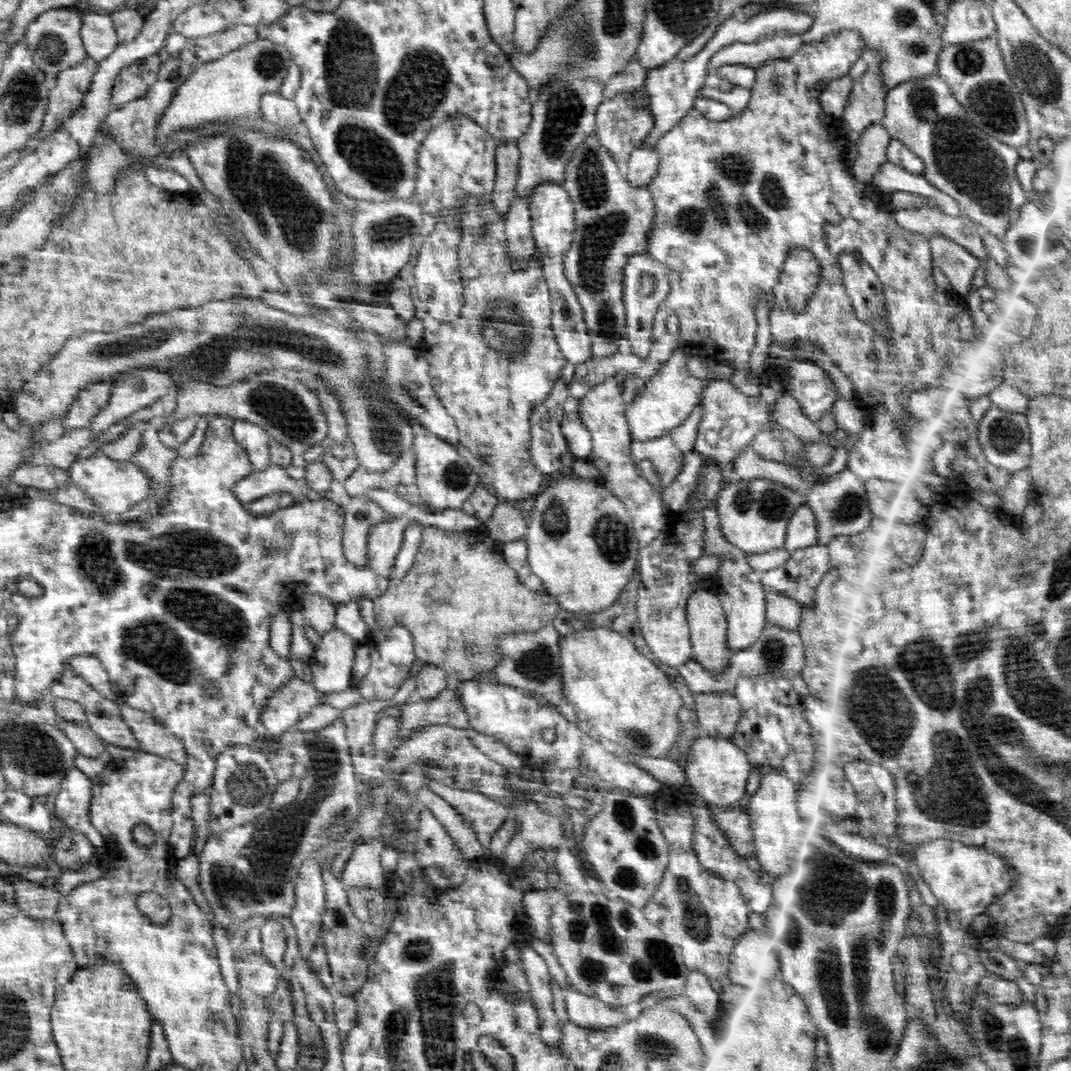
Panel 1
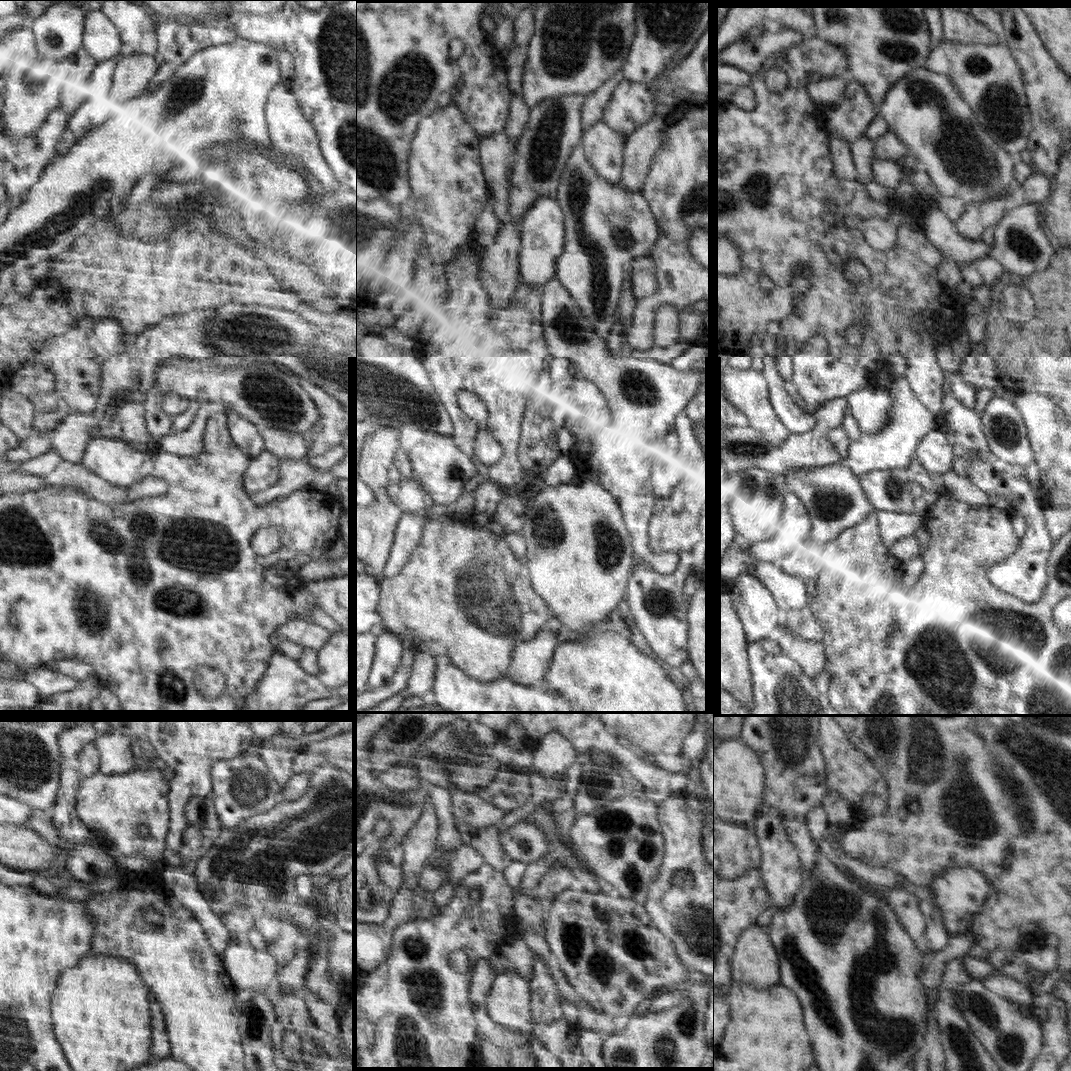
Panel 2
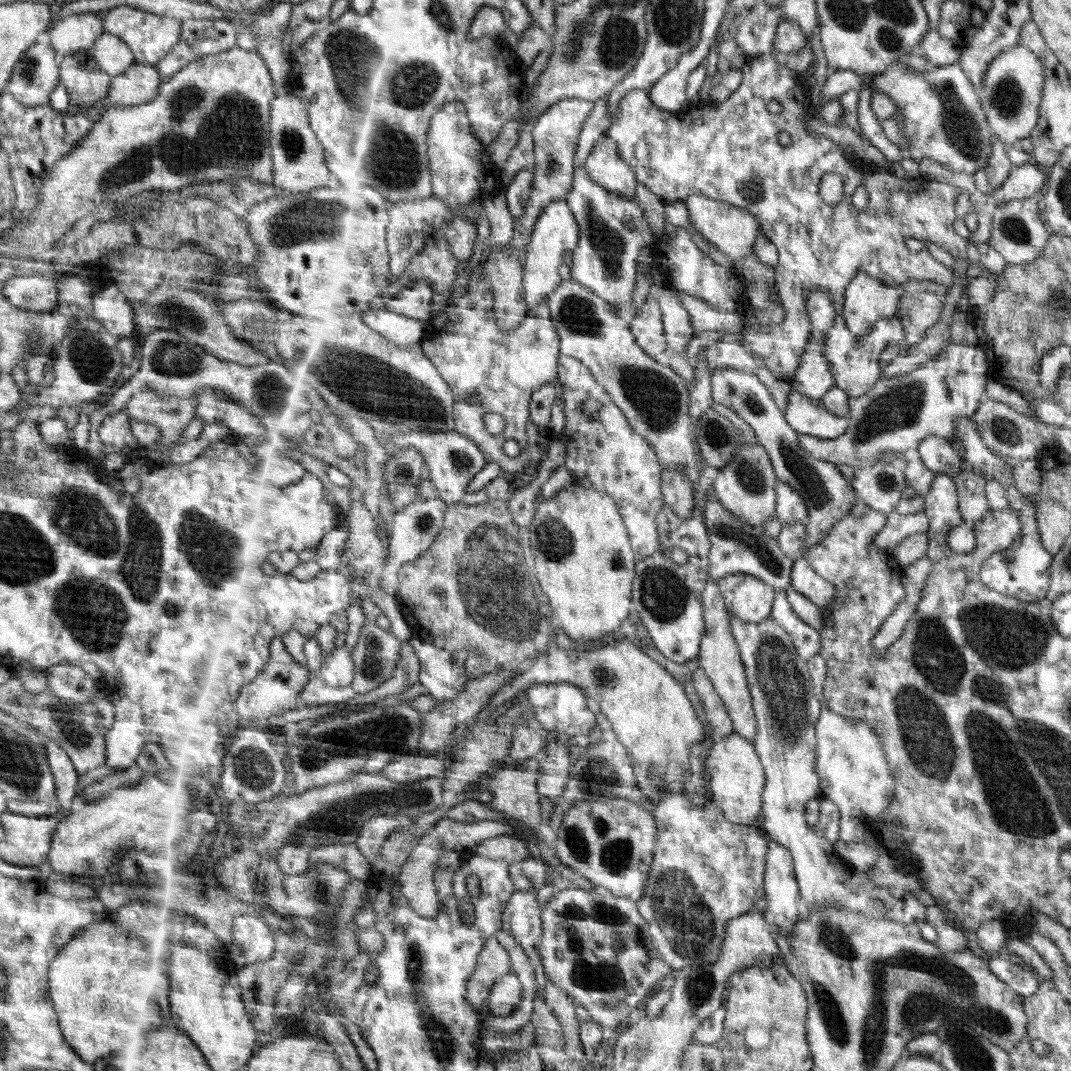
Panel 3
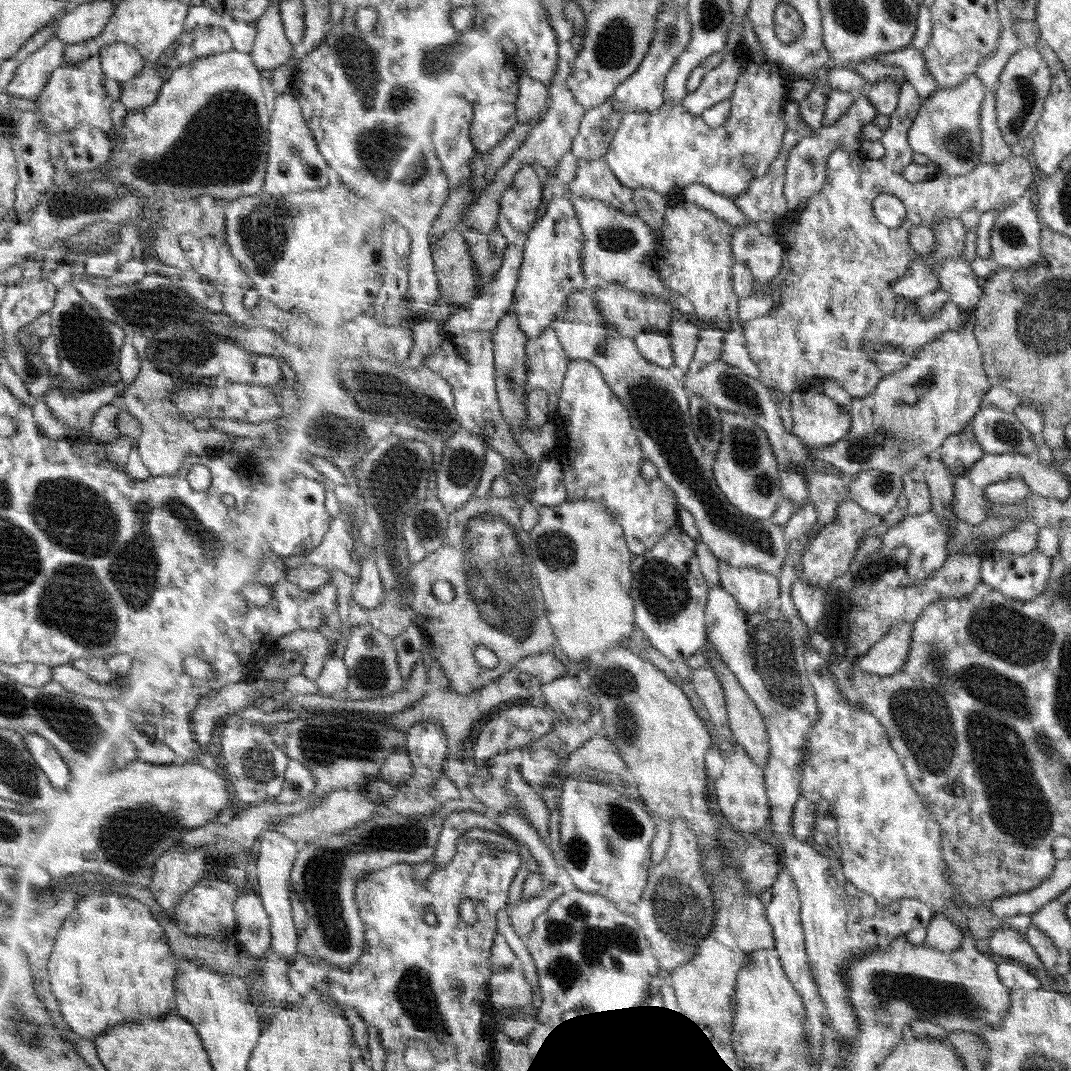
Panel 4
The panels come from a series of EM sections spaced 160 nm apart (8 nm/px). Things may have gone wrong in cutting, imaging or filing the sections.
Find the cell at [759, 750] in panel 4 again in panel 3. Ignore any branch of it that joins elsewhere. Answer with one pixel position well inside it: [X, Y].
[719, 656]

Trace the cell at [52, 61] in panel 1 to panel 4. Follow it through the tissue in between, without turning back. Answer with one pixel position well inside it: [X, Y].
[82, 24]

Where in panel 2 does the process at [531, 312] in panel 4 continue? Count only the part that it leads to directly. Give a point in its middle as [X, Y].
[542, 229]

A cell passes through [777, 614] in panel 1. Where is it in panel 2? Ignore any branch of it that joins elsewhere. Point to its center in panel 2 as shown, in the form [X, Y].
[782, 480]

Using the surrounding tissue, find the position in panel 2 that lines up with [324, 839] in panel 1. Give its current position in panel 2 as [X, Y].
[324, 845]

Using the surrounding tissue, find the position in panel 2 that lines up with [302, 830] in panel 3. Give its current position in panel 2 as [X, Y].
[300, 845]

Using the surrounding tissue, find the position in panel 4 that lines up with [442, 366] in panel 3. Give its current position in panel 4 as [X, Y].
[443, 367]

